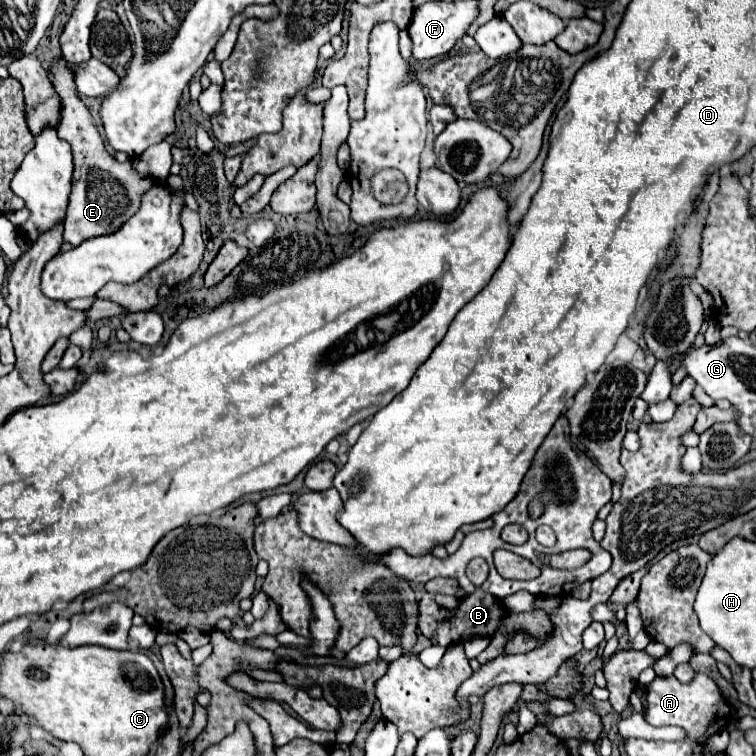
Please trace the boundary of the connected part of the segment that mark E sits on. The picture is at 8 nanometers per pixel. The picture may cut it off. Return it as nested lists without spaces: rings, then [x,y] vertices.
[[[56,56],[54,64],[50,68],[50,82],[60,96],[60,122],[56,126],[58,136],[68,140],[72,146],[72,156],[74,156],[74,174],[72,174],[72,194],[70,194],[70,204],[66,210],[66,222],[64,222],[64,240],[70,242],[72,246],[82,244],[88,238],[108,234],[116,230],[128,216],[136,212],[140,206],[140,192],[146,192],[156,180],[150,176],[140,176],[132,170],[130,162],[120,164],[110,156],[104,148],[102,136],[98,128],[94,126],[90,112],[86,104],[80,100],[76,86],[74,86],[74,76],[70,68],[66,66],[64,56]]]

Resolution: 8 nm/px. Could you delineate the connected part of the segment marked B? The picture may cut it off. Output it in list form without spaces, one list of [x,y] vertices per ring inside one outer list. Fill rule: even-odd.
[[[476,588],[472,594],[460,598],[460,604],[454,610],[448,608],[440,608],[434,602],[432,594],[424,594],[420,600],[420,632],[430,638],[436,640],[440,646],[452,646],[458,642],[464,642],[472,636],[484,636],[484,638],[492,638],[502,622],[506,618],[506,608],[502,606],[502,602],[496,596],[486,594],[482,588]]]

